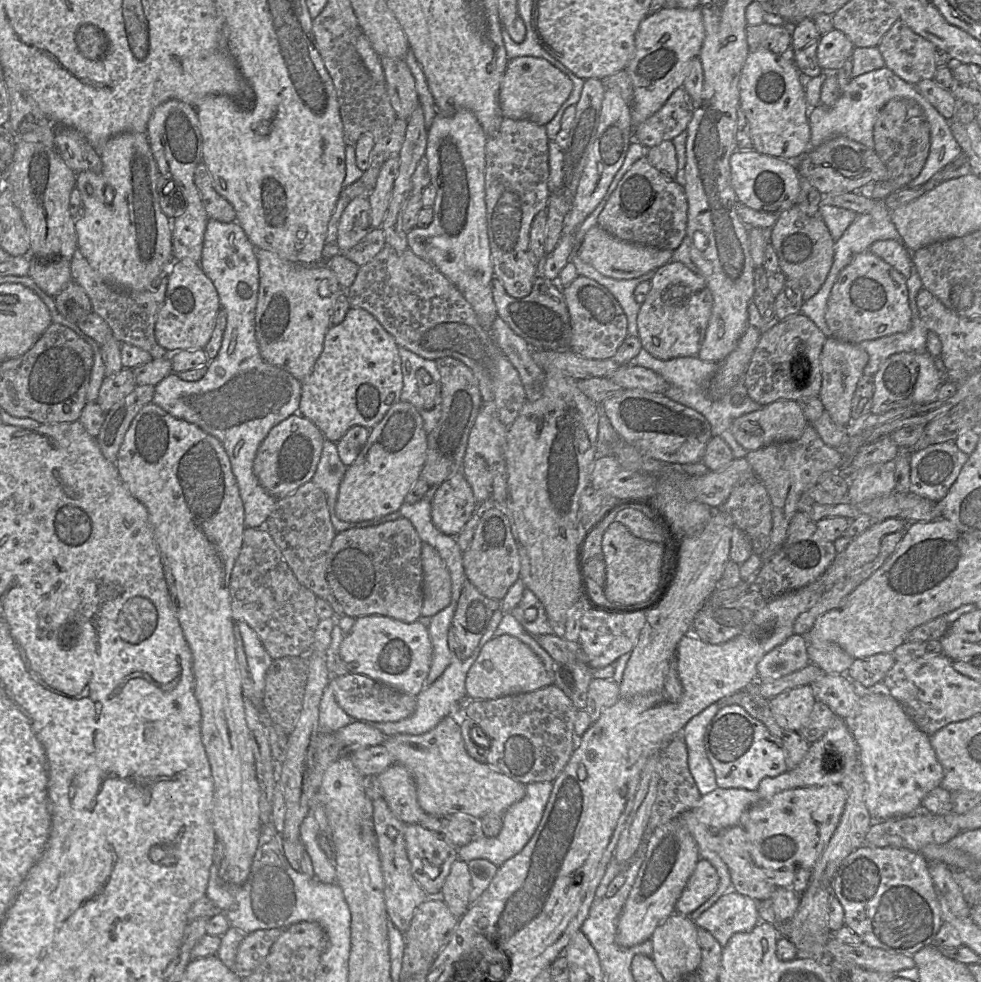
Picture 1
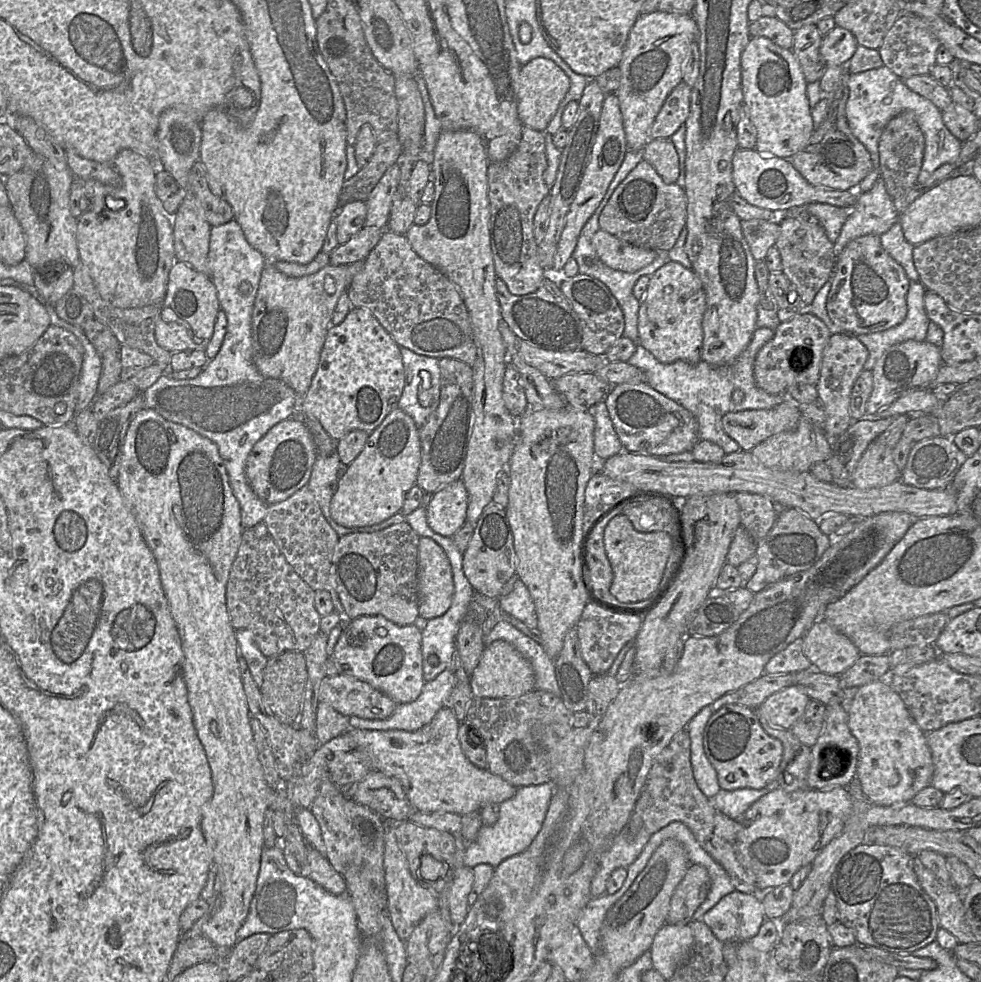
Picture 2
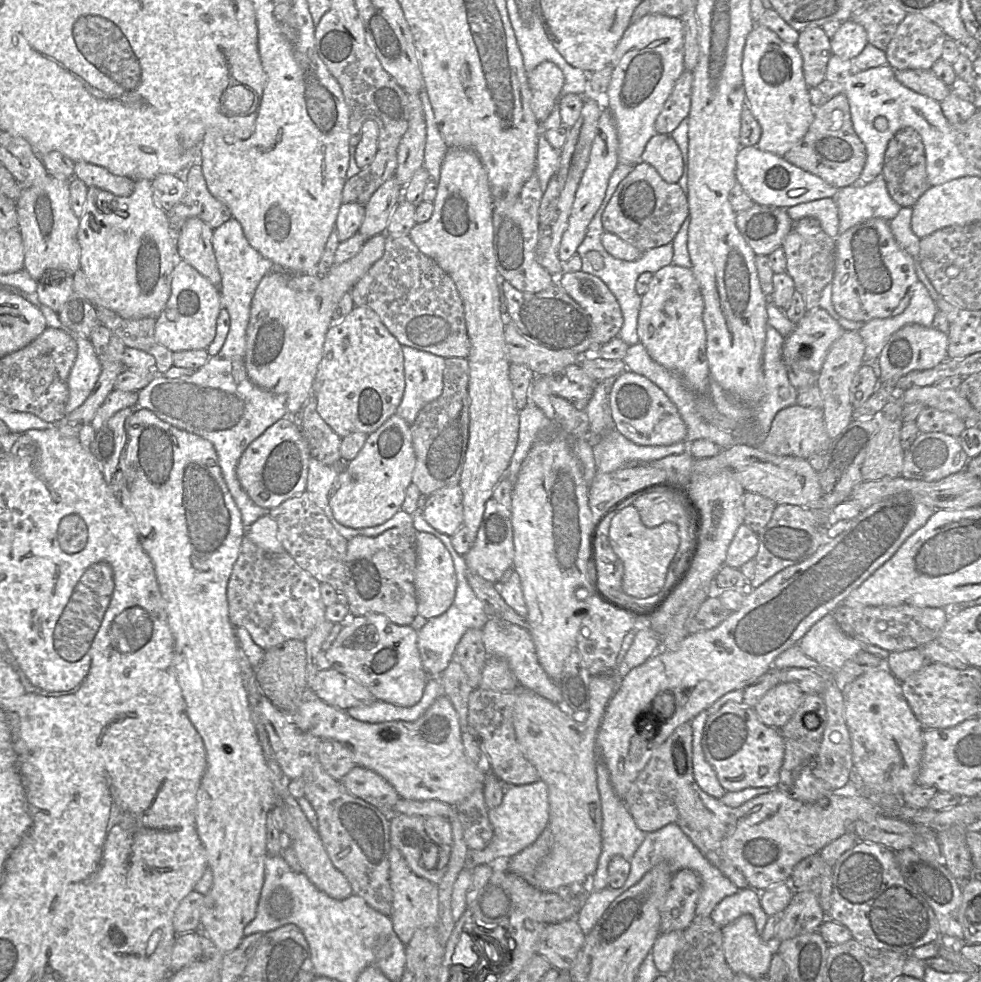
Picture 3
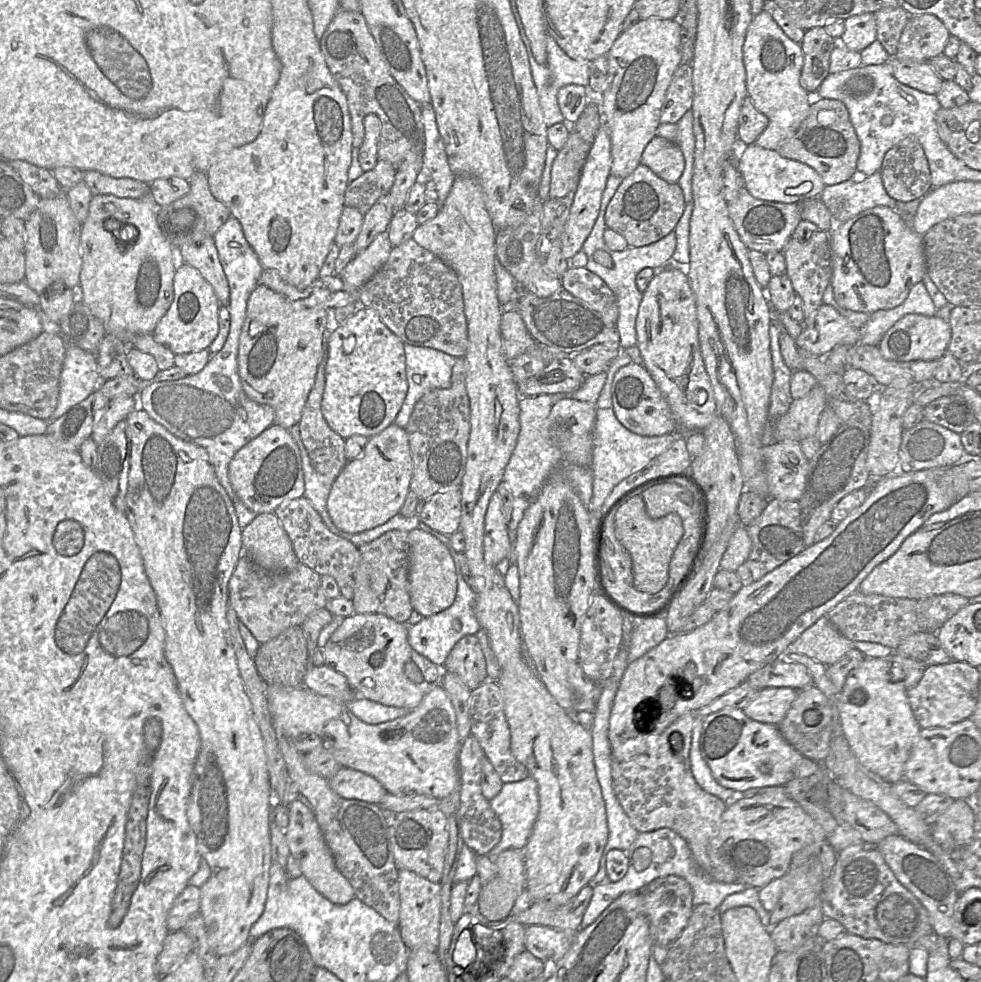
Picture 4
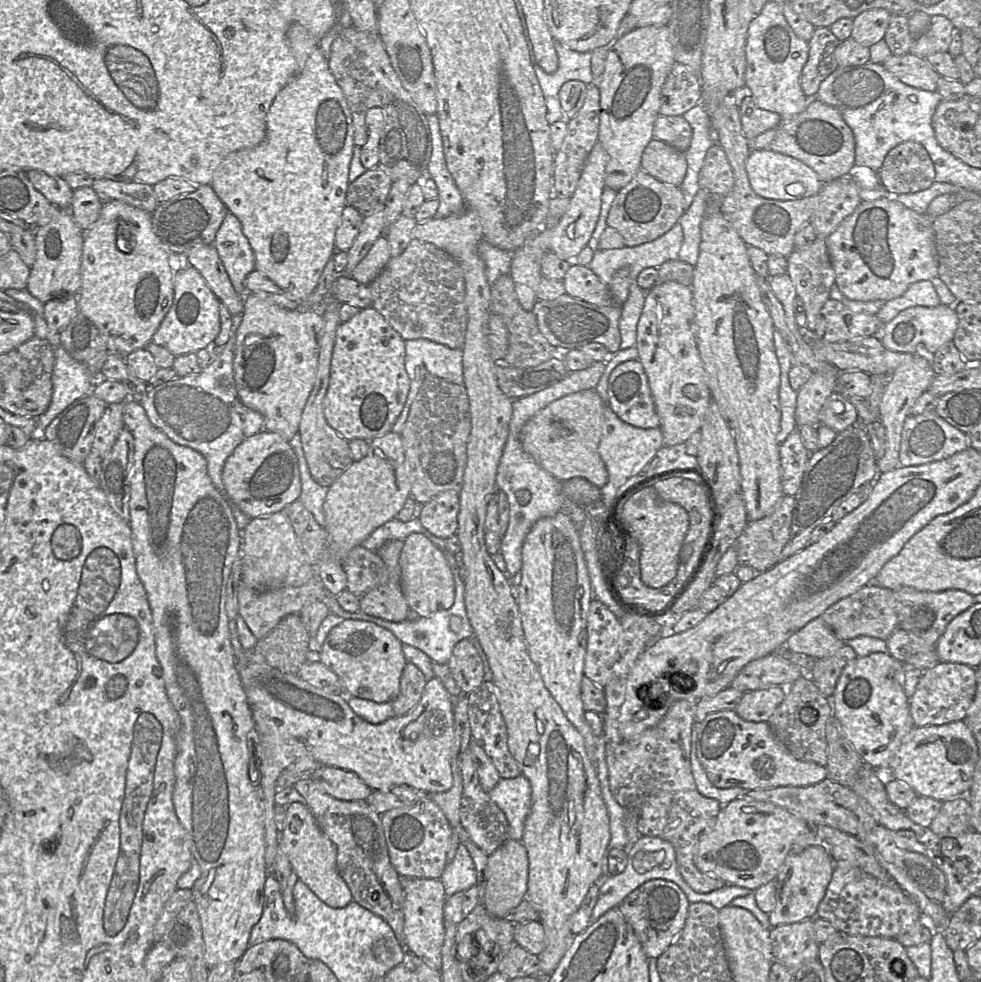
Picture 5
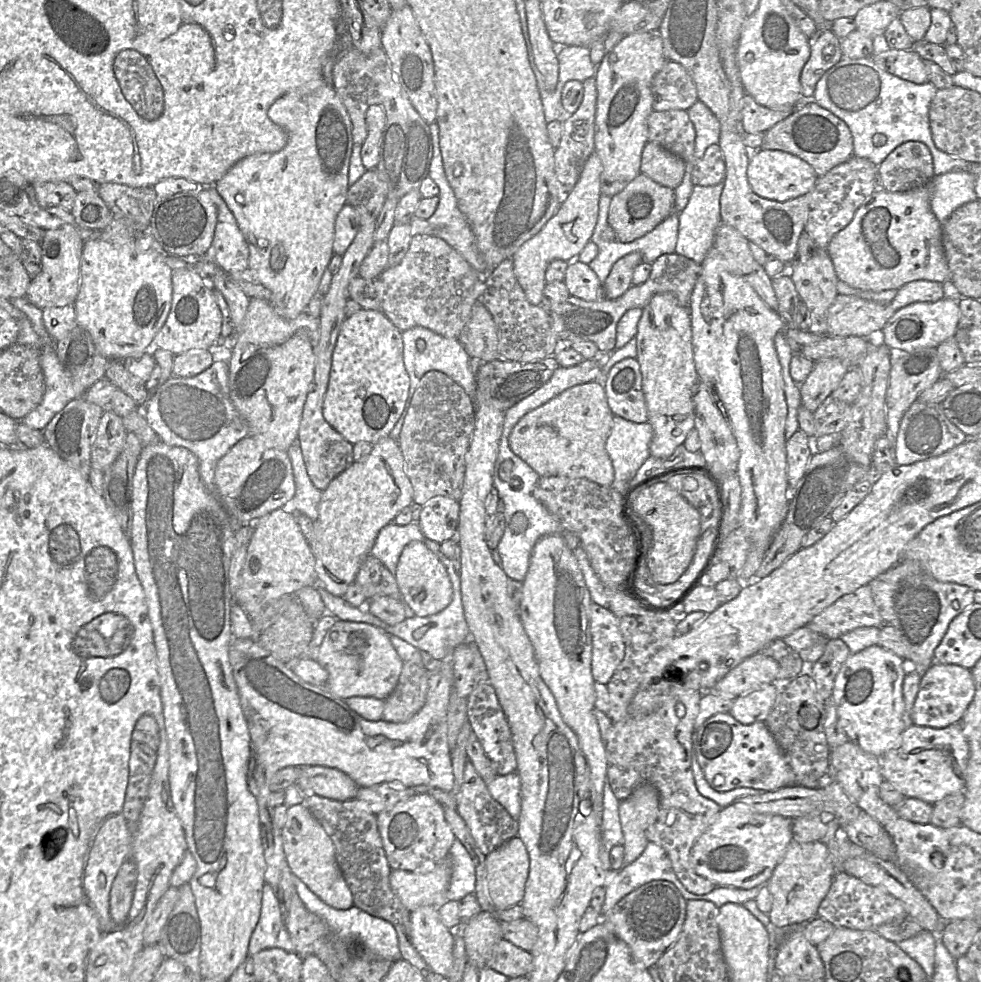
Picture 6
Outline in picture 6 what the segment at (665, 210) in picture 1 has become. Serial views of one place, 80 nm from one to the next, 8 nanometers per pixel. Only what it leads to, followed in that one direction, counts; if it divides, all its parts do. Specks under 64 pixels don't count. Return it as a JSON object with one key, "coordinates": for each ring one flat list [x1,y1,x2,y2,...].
{"coordinates":[[639,173,622,191,611,197,611,203,608,210,608,225,612,227,616,234,616,239,623,243,629,243,643,237,655,229,672,212,675,206,674,189,660,185,643,173]]}

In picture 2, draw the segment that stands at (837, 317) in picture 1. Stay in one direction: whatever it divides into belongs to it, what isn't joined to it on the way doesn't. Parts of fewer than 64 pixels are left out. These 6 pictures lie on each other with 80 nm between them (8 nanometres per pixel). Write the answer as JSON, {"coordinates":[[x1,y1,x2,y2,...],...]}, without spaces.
{"coordinates":[[861,236,851,241,836,259,826,311,845,333,861,335,884,331,906,318,909,285,904,268,886,252,880,236]]}

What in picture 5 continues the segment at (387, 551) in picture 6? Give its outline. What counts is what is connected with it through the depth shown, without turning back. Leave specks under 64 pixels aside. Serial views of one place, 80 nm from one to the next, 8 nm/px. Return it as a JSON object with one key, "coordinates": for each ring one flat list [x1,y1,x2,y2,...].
{"coordinates":[[393,518,374,530,362,541,361,546,367,550,376,552,387,541,392,539,405,540,411,533,421,533,432,543,436,544,441,552,448,551,445,540,429,533,428,530,422,526,419,518,413,518,407,522]]}

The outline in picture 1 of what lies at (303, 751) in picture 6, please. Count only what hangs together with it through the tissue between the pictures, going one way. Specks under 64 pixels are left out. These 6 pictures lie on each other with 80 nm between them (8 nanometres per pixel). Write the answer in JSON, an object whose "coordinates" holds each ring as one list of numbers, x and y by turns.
{"coordinates":[[447,715,434,728,420,735,387,736,382,744,395,763,403,765,411,773,419,805,427,814,460,814,474,820,489,813,502,815,524,797,526,786,487,763,476,761,467,753,461,736,459,715]]}

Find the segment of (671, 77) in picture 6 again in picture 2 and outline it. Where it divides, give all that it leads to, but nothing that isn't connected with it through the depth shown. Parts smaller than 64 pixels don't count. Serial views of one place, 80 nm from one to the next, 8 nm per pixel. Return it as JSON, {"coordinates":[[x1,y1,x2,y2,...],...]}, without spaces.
{"coordinates":[[681,81,667,96,649,129,649,139,670,138,690,113,692,88]]}

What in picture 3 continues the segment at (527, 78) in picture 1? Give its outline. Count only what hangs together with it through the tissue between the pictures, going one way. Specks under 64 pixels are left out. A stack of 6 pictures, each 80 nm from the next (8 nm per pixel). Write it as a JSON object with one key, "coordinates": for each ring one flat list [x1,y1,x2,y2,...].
{"coordinates":[[543,61,528,74,531,90,531,109,541,124,552,112,564,85,561,69,550,61]]}

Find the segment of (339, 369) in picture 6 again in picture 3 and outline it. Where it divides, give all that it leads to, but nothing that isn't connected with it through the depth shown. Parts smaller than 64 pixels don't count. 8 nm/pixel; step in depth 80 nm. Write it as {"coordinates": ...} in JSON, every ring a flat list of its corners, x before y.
{"coordinates":[[354,306,340,323,332,324,328,328,312,385,312,394,317,400,318,414,341,438,354,432,368,435,396,413,405,388,401,346,382,323,379,315,368,306]]}

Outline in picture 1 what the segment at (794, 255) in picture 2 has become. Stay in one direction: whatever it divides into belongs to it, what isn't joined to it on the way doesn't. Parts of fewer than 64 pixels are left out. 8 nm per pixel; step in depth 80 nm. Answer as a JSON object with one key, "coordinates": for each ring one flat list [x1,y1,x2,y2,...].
{"coordinates":[[797,205,779,213,769,230,769,242,778,257,779,268,787,279,796,281,802,290,803,301,814,296,831,269,834,243,831,234,820,216,807,216]]}

